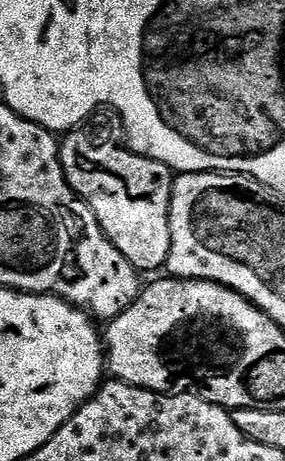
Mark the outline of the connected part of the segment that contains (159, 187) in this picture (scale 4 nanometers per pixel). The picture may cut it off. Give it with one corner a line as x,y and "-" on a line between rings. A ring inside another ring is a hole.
101,108
97,110
87,122
77,126
75,130
67,131
67,133
63,135
60,148
60,163
62,164
64,175
66,176
66,180
70,184
72,191
74,191
74,193
77,194
89,208
91,208
104,235
112,241
114,248
118,248
118,252
122,252
122,256
126,256
126,260
130,260
132,267
138,272
145,272
144,270
156,270
159,266
161,269
167,267
168,257
170,256
170,200
172,199
174,172
166,164
162,164
158,160
147,158
141,154
135,154
131,148
125,145
125,138
124,121
120,119
120,115
111,108

